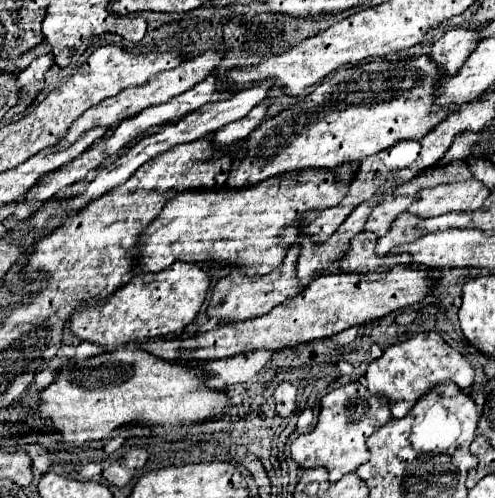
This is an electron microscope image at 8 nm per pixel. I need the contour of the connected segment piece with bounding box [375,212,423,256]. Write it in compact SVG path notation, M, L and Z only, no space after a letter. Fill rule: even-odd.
M407 212L399 214L399 218L395 218L395 222L391 224L389 232L383 238L379 238L379 242L375 246L375 254L385 256L391 248L405 244L405 242L415 242L417 238L421 238L423 230L417 228L419 220L421 218L415 218L413 214L407 214Z

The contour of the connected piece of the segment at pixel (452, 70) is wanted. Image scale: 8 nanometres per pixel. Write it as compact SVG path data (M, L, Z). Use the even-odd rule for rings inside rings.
M453 28L453 30L447 30L439 40L433 42L429 58L433 64L437 64L443 70L441 80L457 74L459 66L463 66L471 50L475 50L475 46L479 44L477 36L479 36L479 30Z

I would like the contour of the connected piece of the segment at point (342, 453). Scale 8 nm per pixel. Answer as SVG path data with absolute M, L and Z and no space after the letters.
M359 382L345 384L323 396L319 422L315 430L309 434L301 434L291 444L291 456L301 468L319 468L319 466L327 468L329 480L339 482L345 474L355 472L361 464L369 460L369 450L365 446L365 440L389 420L391 420L391 410L385 398L369 394L369 390Z

